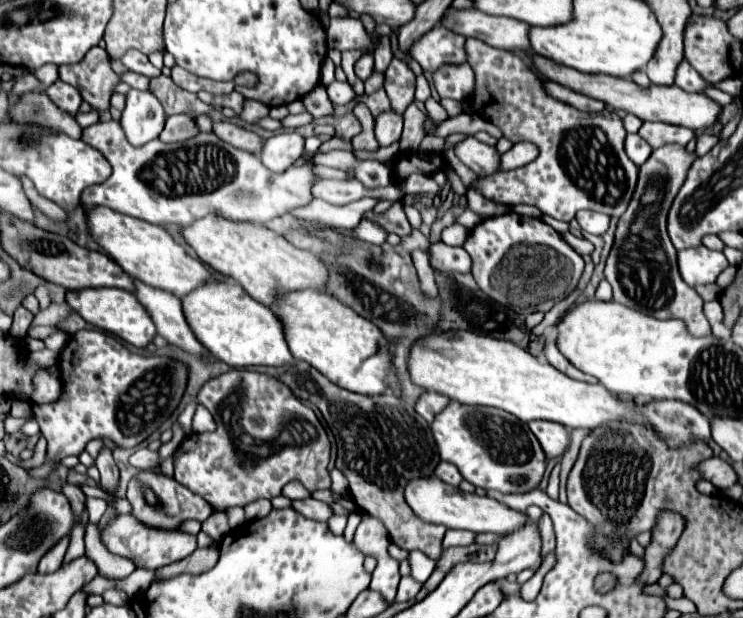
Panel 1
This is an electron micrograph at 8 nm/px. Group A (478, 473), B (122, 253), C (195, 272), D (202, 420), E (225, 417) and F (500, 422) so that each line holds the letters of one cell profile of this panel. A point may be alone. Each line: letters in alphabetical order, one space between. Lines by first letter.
A F
B C
D
E

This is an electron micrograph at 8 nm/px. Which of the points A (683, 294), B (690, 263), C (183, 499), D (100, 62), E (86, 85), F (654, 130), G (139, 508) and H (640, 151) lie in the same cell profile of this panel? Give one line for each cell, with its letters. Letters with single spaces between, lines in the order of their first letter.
A
B
C G
D E
F
H

